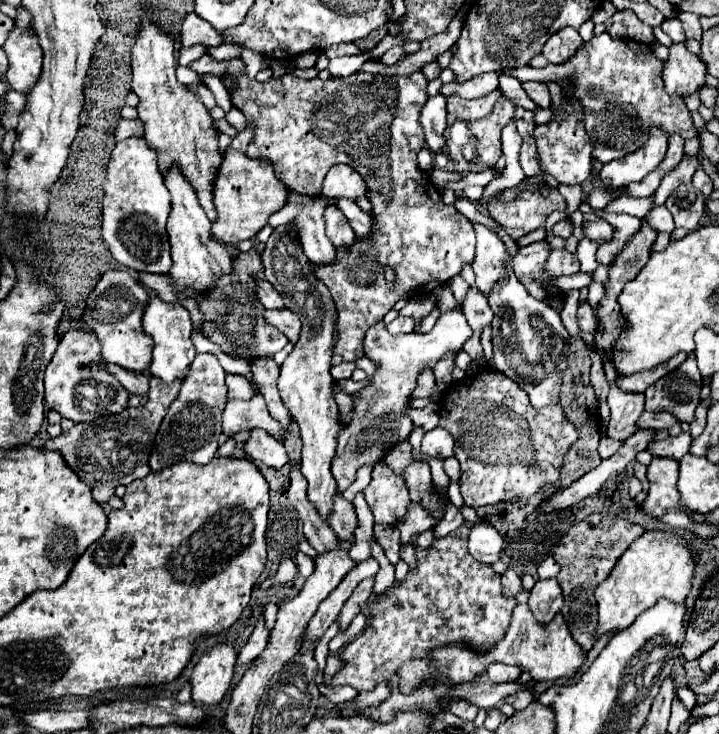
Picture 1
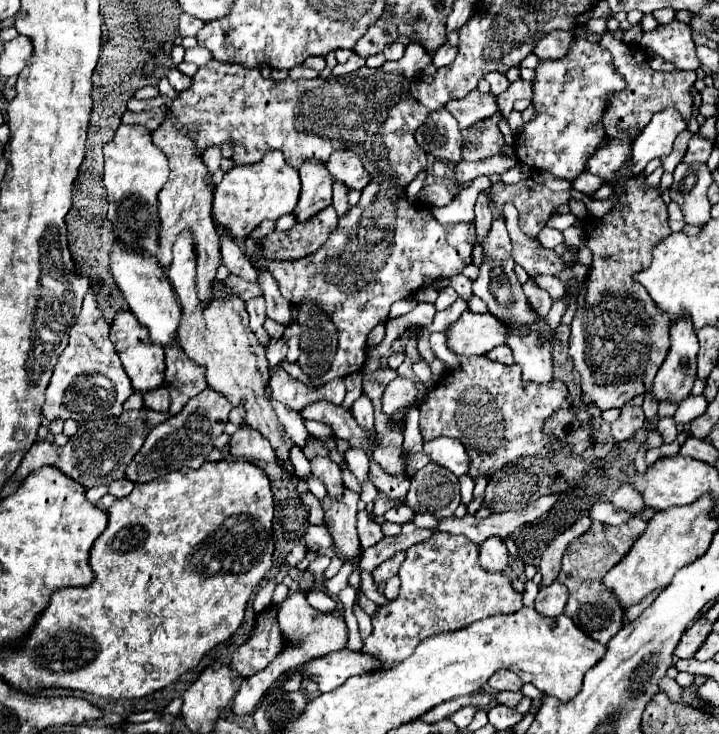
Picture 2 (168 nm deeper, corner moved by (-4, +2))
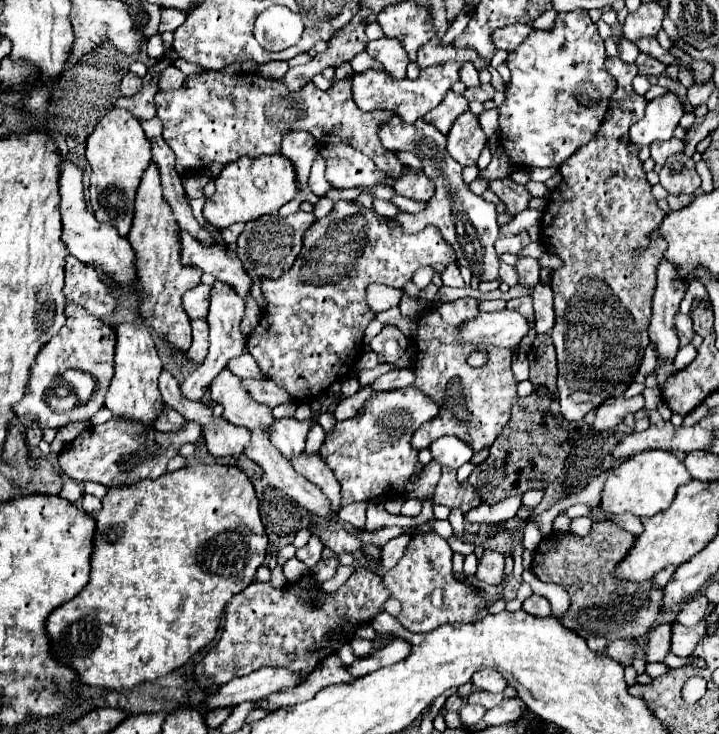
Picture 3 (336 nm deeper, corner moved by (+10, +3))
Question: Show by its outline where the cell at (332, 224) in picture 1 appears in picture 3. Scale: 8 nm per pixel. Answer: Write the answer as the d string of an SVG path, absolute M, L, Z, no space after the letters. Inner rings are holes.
M304 211L292 213L284 219L278 213L274 213L274 215L258 217L258 219L246 223L246 229L242 231L242 235L238 237L238 243L236 243L238 245L236 255L242 261L242 265L246 265L246 273L250 273L252 279L256 279L256 277L258 279L264 279L264 277L278 279L282 273L286 273L302 249L304 231L312 223L314 223L314 213L304 213Z

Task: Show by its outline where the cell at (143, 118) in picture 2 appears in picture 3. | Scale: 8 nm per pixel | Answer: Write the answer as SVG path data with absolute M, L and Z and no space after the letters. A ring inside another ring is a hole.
M154 73L152 81L148 85L144 85L140 89L140 93L136 93L132 97L120 97L116 101L116 107L130 109L136 119L150 119L150 117L154 117L156 115L154 95L158 93L158 77L160 77L160 73Z

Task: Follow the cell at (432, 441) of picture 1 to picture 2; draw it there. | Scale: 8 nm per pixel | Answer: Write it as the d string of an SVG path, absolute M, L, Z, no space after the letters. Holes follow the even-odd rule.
M438 436L424 442L424 452L430 456L432 462L448 468L456 476L468 472L468 454L460 440Z

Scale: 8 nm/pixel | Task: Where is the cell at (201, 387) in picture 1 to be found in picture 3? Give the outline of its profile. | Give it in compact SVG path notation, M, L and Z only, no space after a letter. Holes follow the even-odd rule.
M110 419L102 425L88 427L66 445L58 455L58 469L76 483L94 481L104 487L130 487L142 479L156 479L166 473L166 463L178 455L184 443L196 443L200 439L198 423L186 423L182 433L160 433L156 429L146 431L138 421Z

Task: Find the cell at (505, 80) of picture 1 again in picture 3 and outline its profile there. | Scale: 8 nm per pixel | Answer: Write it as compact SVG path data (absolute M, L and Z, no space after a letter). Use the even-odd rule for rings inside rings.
M462 63L462 69L460 69L460 81L466 85L466 87L474 87L478 85L478 71L474 69L472 63Z

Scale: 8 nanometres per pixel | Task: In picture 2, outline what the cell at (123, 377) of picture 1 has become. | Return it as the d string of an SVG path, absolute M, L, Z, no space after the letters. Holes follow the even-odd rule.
M160 386L160 390L148 390L148 394L142 394L144 398L144 406L152 408L152 410L168 410L168 390L164 390L164 386Z

